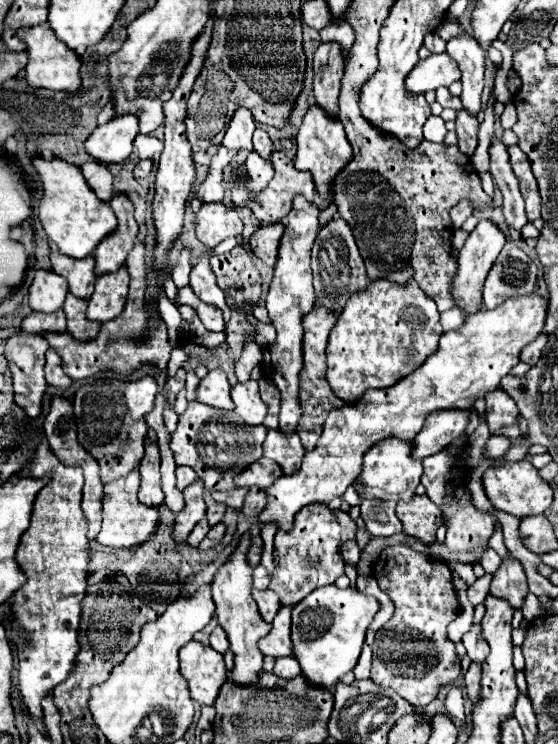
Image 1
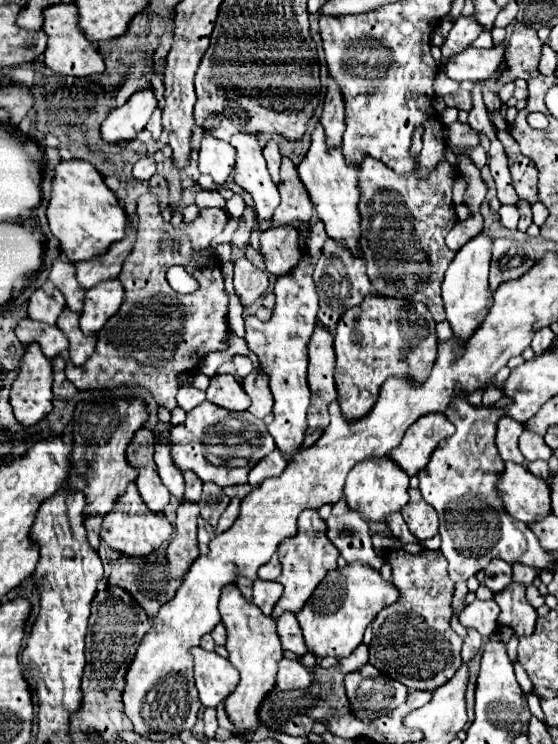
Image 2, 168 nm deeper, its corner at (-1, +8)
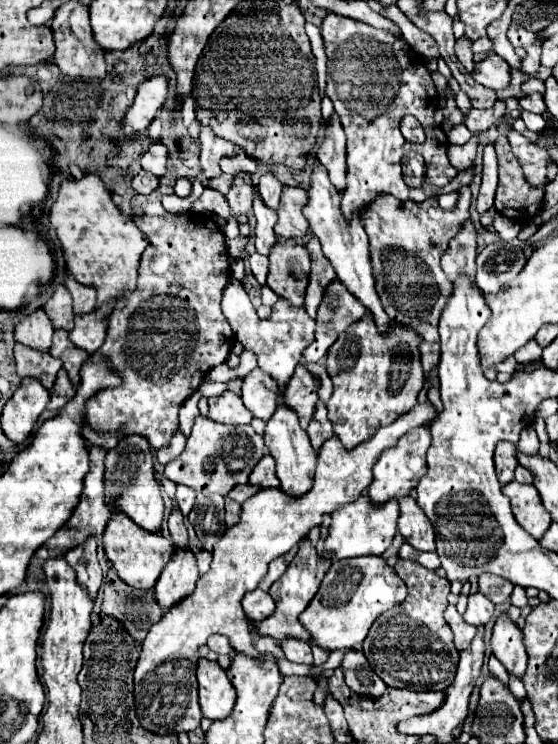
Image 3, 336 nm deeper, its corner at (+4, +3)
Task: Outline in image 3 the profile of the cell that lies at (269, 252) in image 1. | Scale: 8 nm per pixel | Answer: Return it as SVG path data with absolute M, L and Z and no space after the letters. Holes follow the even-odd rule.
M278 239L270 249L270 271L266 285L292 305L304 303L310 257L296 239Z

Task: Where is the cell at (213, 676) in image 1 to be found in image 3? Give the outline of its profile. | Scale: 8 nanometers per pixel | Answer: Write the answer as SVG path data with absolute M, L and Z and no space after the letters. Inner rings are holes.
M208 659L198 661L196 669L198 677L198 693L200 693L200 707L204 717L208 719L224 719L232 711L236 703L236 691L226 677L226 671Z

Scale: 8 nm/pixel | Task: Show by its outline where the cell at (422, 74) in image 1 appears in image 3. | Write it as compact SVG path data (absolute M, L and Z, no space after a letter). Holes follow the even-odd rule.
M490 55L478 63L474 63L472 79L488 89L502 89L510 83L510 65L500 55Z

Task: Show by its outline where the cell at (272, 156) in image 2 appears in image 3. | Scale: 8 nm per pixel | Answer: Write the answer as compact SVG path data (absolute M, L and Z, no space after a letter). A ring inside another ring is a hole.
M264 173L258 179L258 189L260 195L264 199L264 203L272 209L278 209L278 201L280 201L280 193L282 193L282 183L272 175L272 173Z

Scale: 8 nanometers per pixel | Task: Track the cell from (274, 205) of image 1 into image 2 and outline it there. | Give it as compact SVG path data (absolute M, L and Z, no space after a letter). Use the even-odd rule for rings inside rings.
M283 158L281 164L281 204L275 210L273 226L285 226L295 222L309 222L313 216L313 204L309 200L309 194L305 192L305 186L301 184L297 176L297 168L289 158Z

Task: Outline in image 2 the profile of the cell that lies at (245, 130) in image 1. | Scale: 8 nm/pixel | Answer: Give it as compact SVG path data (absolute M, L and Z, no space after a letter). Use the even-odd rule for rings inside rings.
M235 134L231 138L231 146L235 148L233 180L237 186L241 186L245 192L249 192L253 196L255 210L259 214L257 228L267 230L271 226L265 226L263 222L271 222L273 212L279 204L279 190L271 182L257 136Z

